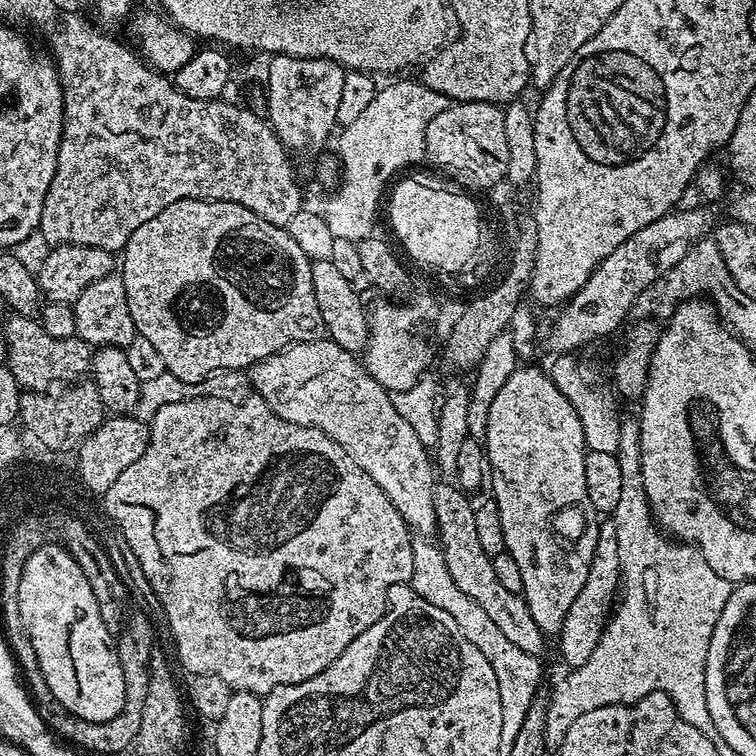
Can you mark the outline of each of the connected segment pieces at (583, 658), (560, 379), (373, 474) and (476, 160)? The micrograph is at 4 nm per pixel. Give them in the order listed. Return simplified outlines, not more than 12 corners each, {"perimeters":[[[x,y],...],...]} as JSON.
{"perimeters":[[[608,518],[586,586],[558,637],[569,669],[590,662],[619,591],[618,534]],[[557,355],[549,376],[574,406],[585,447],[616,453],[615,391],[577,355]],[[327,338],[252,365],[278,418],[334,438],[413,533],[438,472],[388,389]],[[449,103],[426,126],[427,163],[484,188],[509,161],[504,108]]]}

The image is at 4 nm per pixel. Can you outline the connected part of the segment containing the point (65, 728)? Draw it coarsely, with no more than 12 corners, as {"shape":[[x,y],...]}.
{"shape":[[127,617],[114,642],[122,712],[94,724],[37,705],[53,733],[96,754],[127,751],[152,687],[153,621]]}

